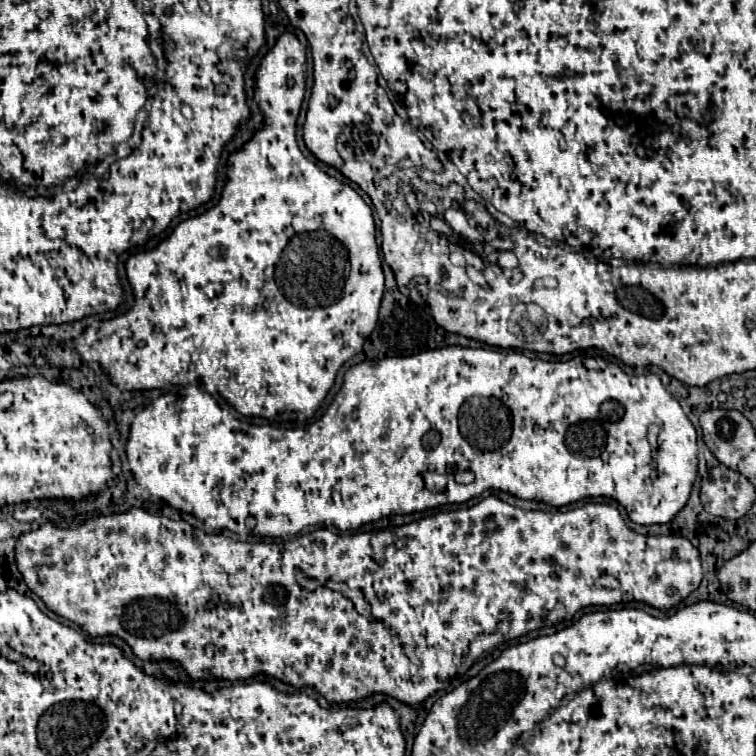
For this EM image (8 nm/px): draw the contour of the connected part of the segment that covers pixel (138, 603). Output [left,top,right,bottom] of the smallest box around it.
[15,496,701,706]

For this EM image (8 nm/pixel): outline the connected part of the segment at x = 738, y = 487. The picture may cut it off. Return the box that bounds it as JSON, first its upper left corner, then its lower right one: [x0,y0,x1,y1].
[701,466,753,520]

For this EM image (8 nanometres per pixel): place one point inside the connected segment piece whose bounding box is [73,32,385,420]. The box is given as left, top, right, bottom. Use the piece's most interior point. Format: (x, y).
(219, 301)

